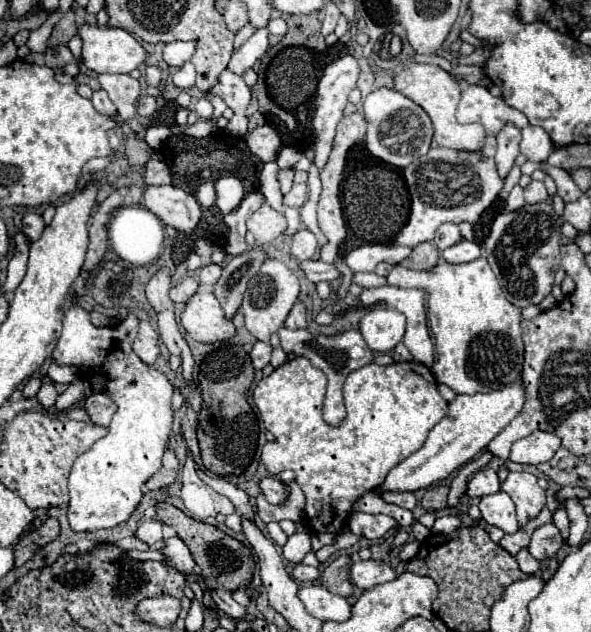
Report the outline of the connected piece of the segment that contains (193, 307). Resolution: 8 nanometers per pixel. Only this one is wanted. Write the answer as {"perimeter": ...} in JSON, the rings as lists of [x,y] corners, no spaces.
{"perimeter":[[[208,289],[198,291],[188,299],[184,311],[180,313],[180,325],[194,341],[200,343],[214,343],[234,335],[232,321],[222,315],[218,299],[214,299],[212,291]]]}

